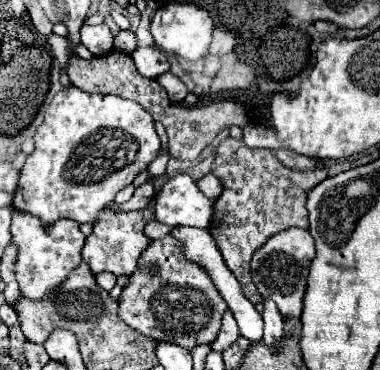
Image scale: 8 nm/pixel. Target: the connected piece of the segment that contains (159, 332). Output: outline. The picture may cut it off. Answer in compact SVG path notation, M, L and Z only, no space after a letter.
M171 234L153 240L143 252L141 262L159 264L159 272L149 274L139 270L133 278L129 278L129 284L123 288L119 298L117 312L121 320L157 342L173 342L187 350L195 348L197 344L211 344L217 338L227 304L217 292L209 274L199 264L185 258L181 244L177 244Z

